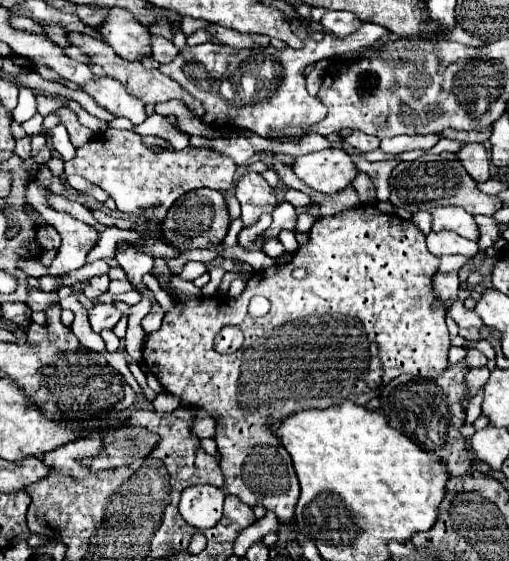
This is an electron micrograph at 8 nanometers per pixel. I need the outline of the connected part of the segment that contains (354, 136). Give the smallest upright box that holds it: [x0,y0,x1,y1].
[345,130,379,152]

